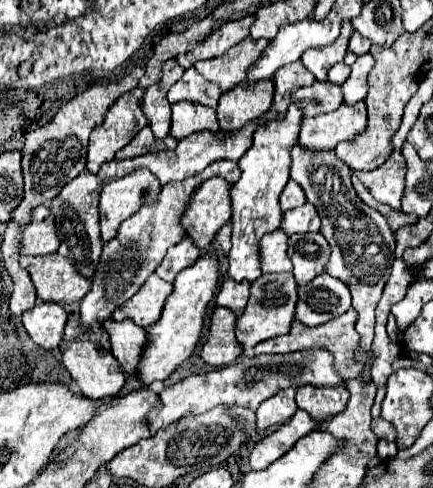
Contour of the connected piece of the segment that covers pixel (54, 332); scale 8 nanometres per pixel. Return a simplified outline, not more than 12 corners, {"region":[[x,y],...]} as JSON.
{"region":[[39,302],[21,318],[45,350],[63,340],[67,312]]}

